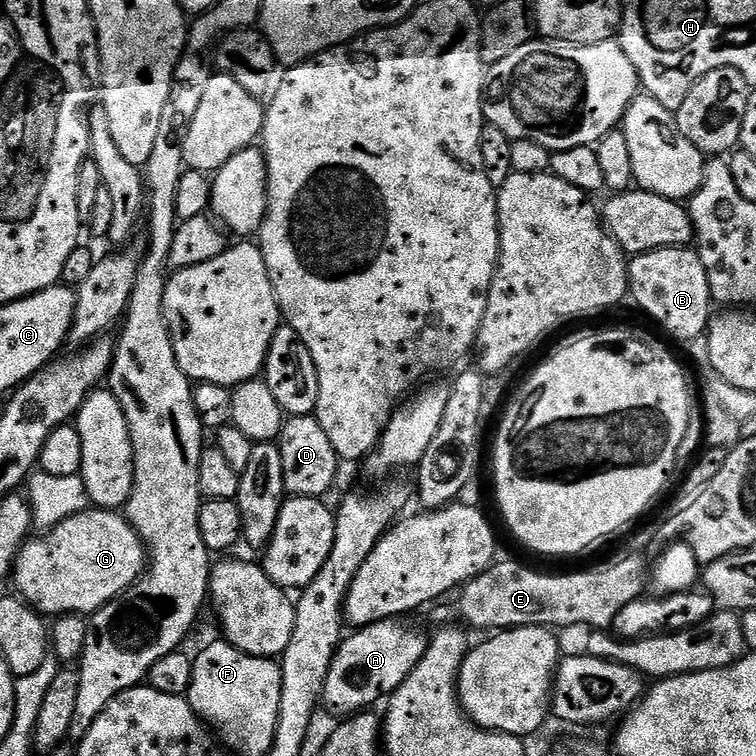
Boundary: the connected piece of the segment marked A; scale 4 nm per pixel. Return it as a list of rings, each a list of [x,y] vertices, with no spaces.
[[[393,618],[391,620],[380,620],[376,624],[368,624],[364,628],[356,628],[351,634],[345,635],[340,642],[340,649],[336,651],[334,662],[330,666],[330,674],[326,678],[326,686],[324,687],[324,695],[322,697],[325,705],[329,704],[336,712],[344,712],[340,714],[355,714],[361,710],[371,709],[372,704],[383,701],[392,695],[394,690],[398,690],[398,686],[402,686],[402,682],[406,682],[406,678],[414,670],[414,666],[418,666],[418,662],[422,662],[422,654],[426,654],[428,649],[429,637],[423,636],[416,628],[404,624],[403,619]]]

